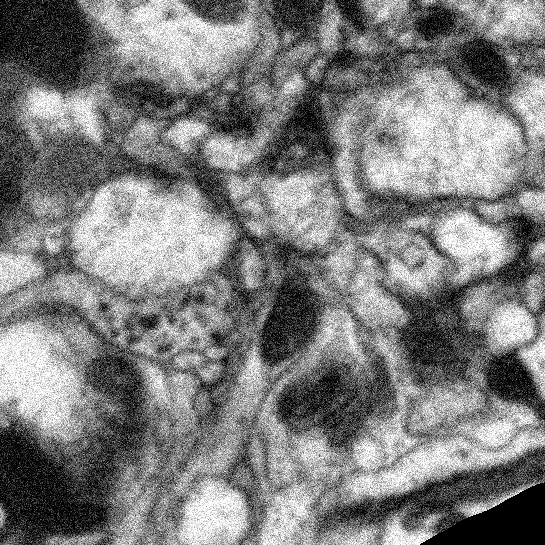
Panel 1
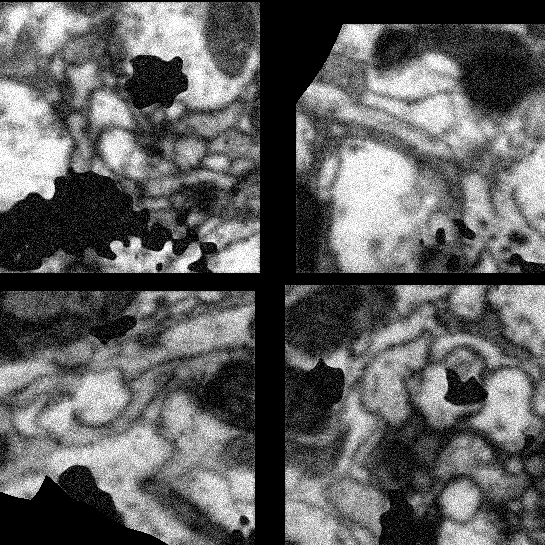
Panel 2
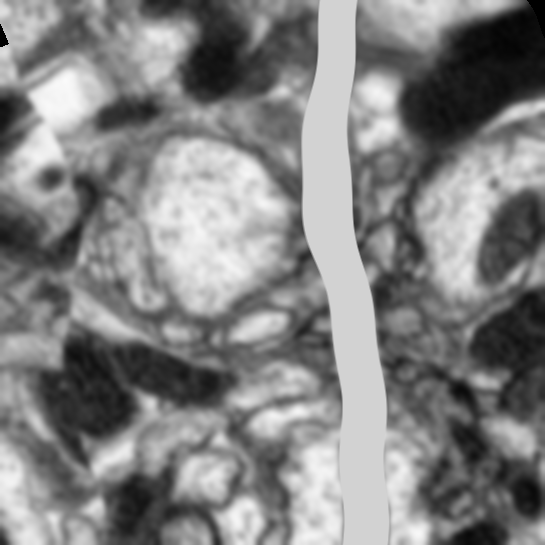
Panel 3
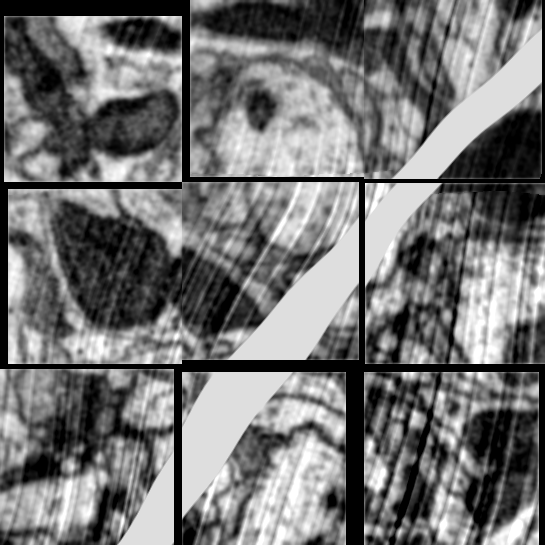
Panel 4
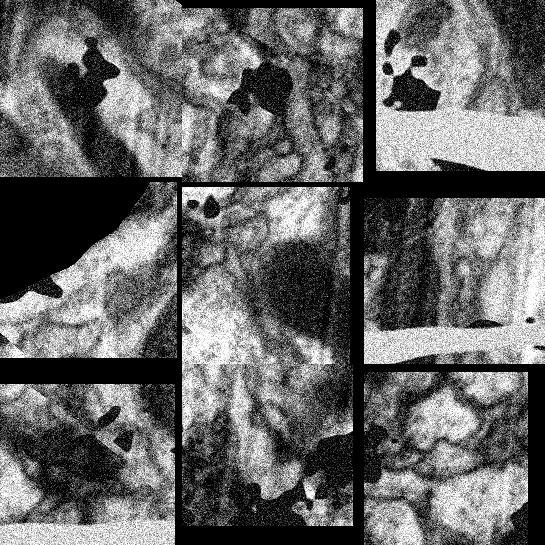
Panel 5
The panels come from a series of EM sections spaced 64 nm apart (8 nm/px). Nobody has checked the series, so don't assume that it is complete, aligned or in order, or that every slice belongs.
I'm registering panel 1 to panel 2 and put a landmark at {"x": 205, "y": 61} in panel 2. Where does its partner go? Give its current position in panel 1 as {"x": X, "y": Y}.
{"x": 219, "y": 31}

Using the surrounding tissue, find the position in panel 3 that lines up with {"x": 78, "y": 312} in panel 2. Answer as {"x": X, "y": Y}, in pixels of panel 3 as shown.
{"x": 34, "y": 226}

